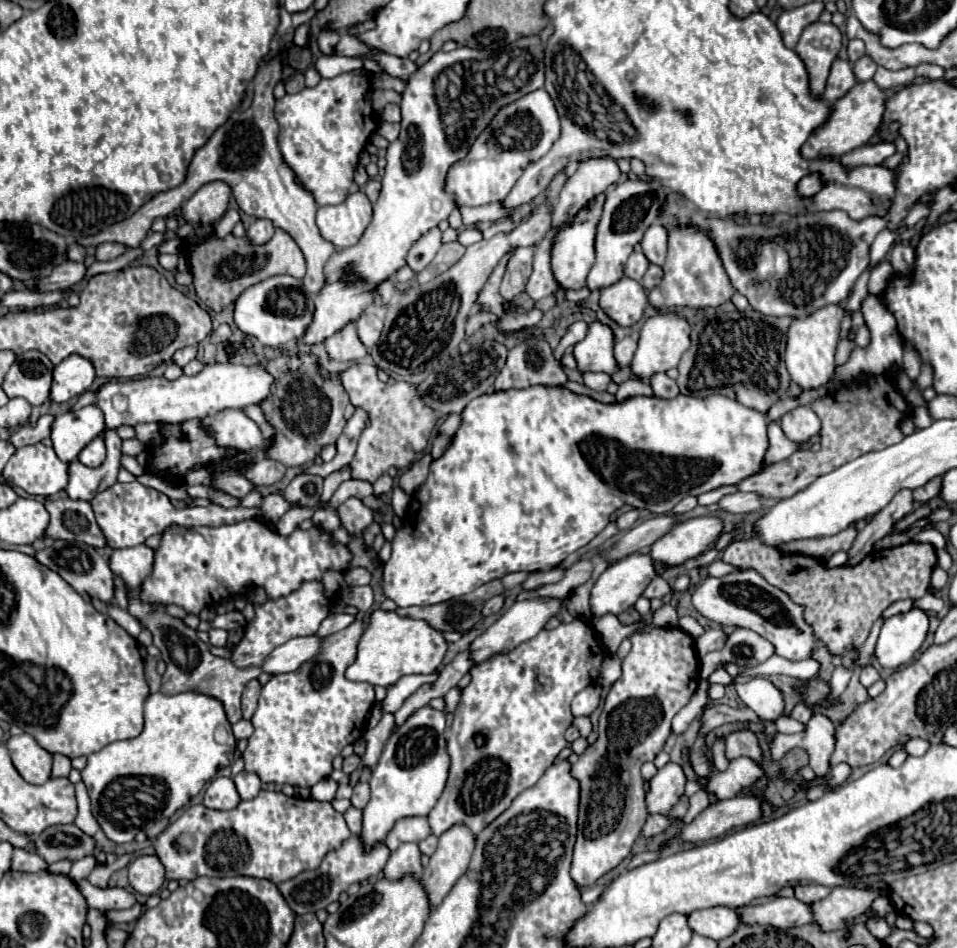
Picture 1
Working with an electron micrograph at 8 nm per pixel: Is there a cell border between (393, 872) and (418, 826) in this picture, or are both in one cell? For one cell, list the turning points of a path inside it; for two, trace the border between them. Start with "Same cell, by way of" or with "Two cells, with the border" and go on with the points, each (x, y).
Two cells, with the border (392, 852), (396, 851), (403, 843), (411, 842), (418, 844)

